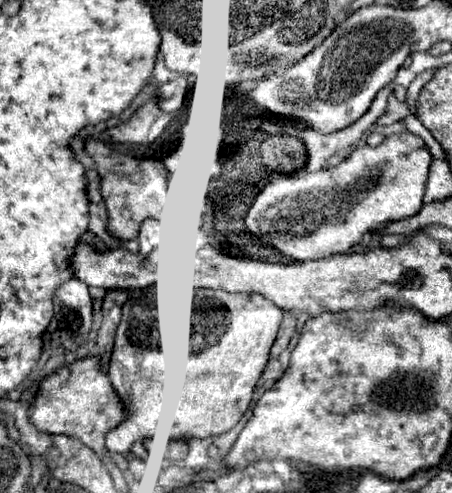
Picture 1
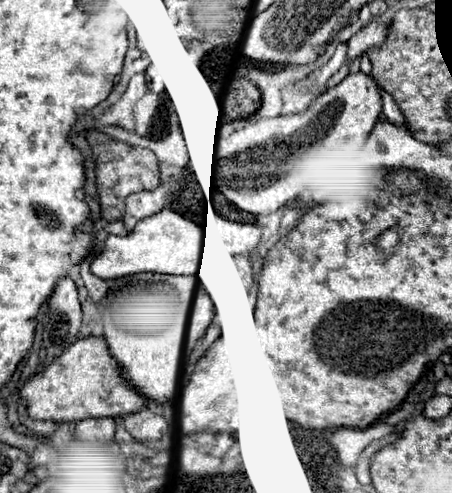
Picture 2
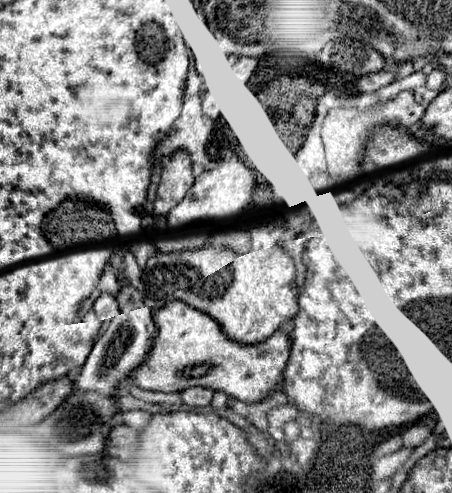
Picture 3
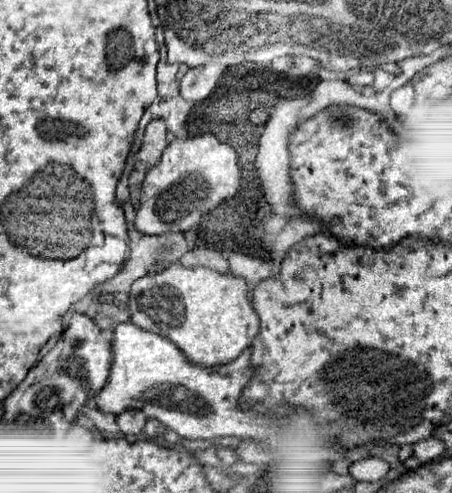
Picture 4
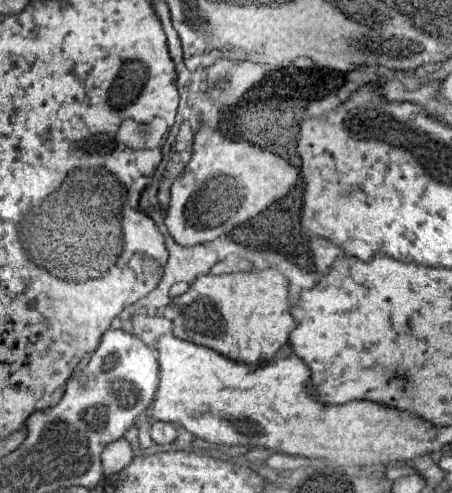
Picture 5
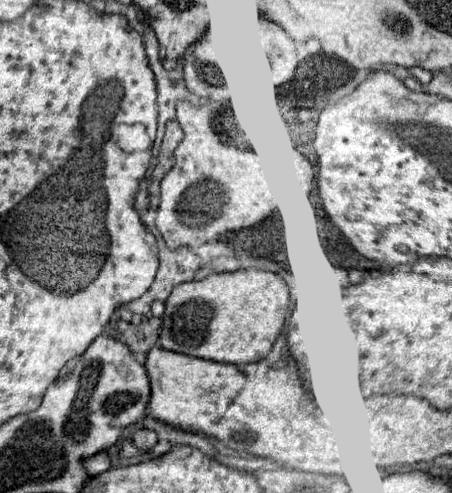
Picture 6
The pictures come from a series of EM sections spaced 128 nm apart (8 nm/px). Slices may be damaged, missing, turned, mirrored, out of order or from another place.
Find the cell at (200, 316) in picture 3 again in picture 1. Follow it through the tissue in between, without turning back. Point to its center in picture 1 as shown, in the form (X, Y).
(77, 400)

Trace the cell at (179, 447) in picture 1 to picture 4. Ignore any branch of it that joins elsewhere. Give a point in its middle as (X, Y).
(132, 423)

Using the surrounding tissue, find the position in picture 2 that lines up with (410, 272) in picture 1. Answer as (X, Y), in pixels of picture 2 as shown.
(358, 219)

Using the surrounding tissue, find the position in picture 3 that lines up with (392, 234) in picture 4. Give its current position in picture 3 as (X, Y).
(432, 198)

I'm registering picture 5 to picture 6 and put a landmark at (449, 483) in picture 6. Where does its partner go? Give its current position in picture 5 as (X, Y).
(438, 486)

